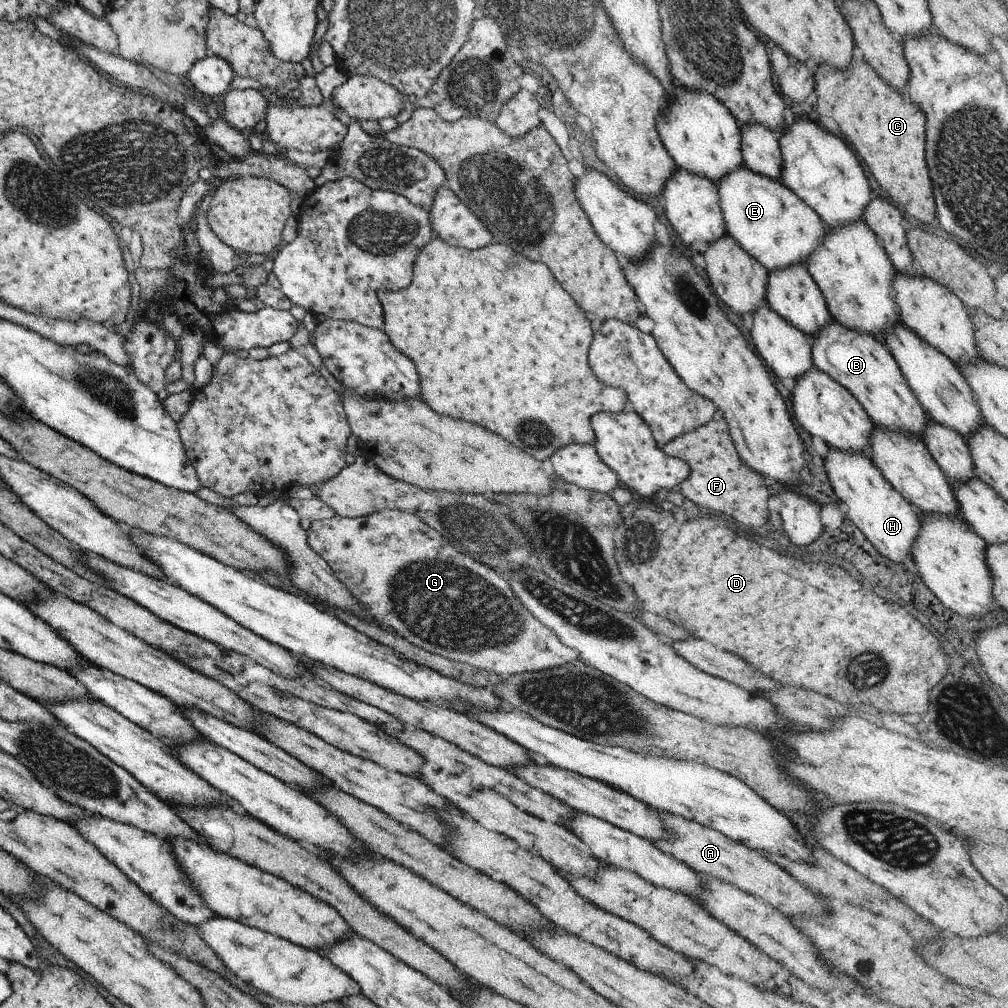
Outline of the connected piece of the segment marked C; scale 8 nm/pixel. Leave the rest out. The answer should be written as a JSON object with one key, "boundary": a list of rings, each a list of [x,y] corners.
{"boundary":[[[851,60],[845,70],[819,64],[814,74],[813,91],[819,116],[831,118],[839,124],[839,132],[851,140],[849,146],[857,158],[865,162],[881,190],[887,190],[889,198],[893,200],[892,205],[903,208],[903,212],[913,216],[926,228],[933,226],[936,223],[933,220],[935,204],[923,160],[923,112],[919,112],[919,108],[915,108],[911,102],[905,102],[901,94],[879,80],[879,76],[864,60]]]}

